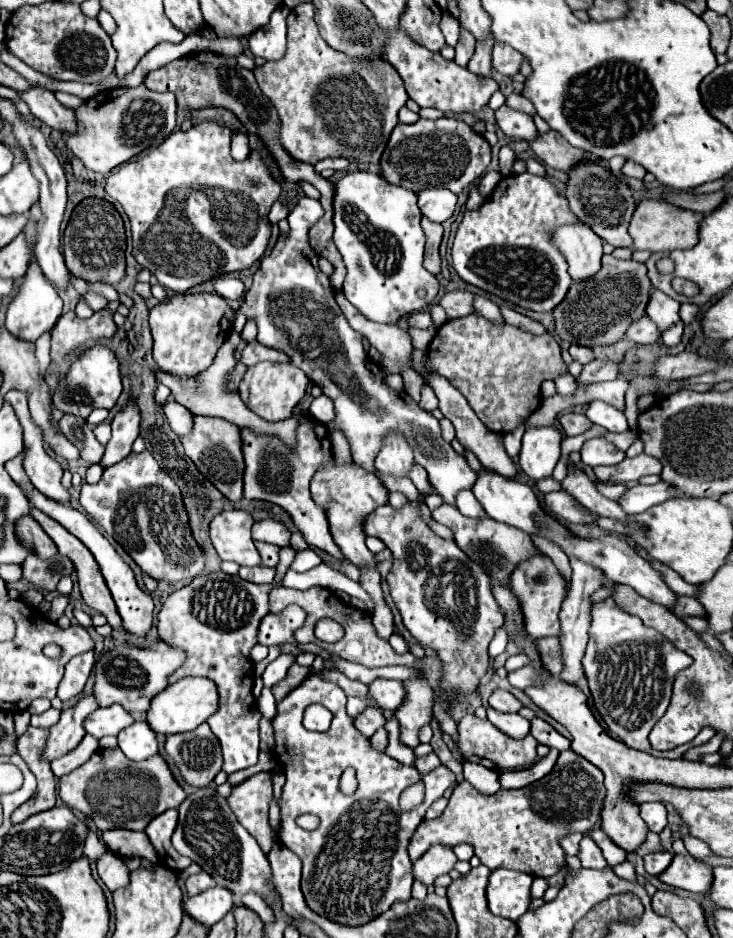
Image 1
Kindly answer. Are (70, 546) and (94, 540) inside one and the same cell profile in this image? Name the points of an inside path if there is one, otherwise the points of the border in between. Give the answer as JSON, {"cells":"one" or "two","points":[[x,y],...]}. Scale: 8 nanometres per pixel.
{"cells":"two","points":[[46,515],[60,523],[65,530],[69,531],[69,534],[75,535],[80,539],[94,556],[105,579]]}

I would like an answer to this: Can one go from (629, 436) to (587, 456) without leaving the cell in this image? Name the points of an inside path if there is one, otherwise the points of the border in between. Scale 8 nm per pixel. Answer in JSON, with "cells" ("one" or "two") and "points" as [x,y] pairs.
{"cells":"two","points":[[602,438],[604,438],[606,441],[609,441],[610,443],[613,443],[620,451],[625,452]]}

